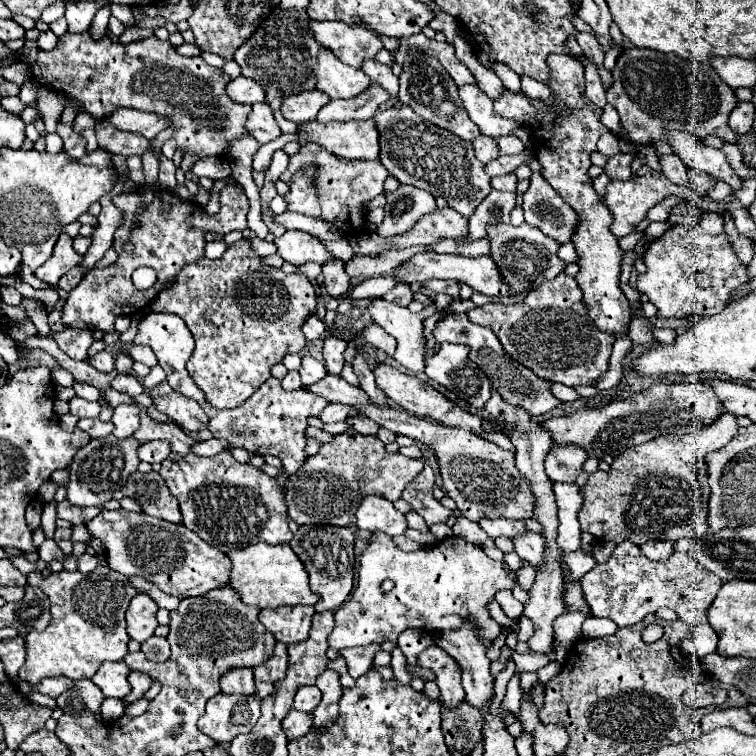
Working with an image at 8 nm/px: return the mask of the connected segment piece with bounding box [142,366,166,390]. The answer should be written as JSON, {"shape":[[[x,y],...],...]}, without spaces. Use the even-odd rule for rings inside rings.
{"shape":[[[154,366],[154,368],[150,370],[150,374],[148,374],[148,376],[144,376],[142,384],[150,390],[150,388],[154,388],[156,384],[160,384],[164,378],[166,378],[166,376],[164,376],[164,370],[162,370],[160,366]]]}

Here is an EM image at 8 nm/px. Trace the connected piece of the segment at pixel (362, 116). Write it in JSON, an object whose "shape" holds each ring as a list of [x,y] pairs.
{"shape":[[[372,84],[368,92],[362,92],[354,100],[330,100],[324,108],[320,108],[316,120],[322,124],[330,122],[348,122],[348,120],[368,120],[374,116],[378,106],[386,102],[390,96],[378,84]]]}

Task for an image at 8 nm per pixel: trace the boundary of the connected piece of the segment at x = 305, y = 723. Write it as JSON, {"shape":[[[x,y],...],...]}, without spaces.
{"shape":[[[294,708],[282,720],[282,730],[286,732],[288,740],[298,740],[300,736],[306,736],[310,728],[312,728],[312,714],[306,714]]]}

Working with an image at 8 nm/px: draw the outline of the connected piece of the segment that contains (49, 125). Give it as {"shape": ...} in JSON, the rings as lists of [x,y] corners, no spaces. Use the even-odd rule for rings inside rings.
{"shape":[[[40,86],[36,100],[38,100],[36,108],[42,114],[46,132],[54,132],[56,130],[56,122],[62,116],[62,110],[64,110],[64,96],[60,92],[48,88],[48,86]]]}

